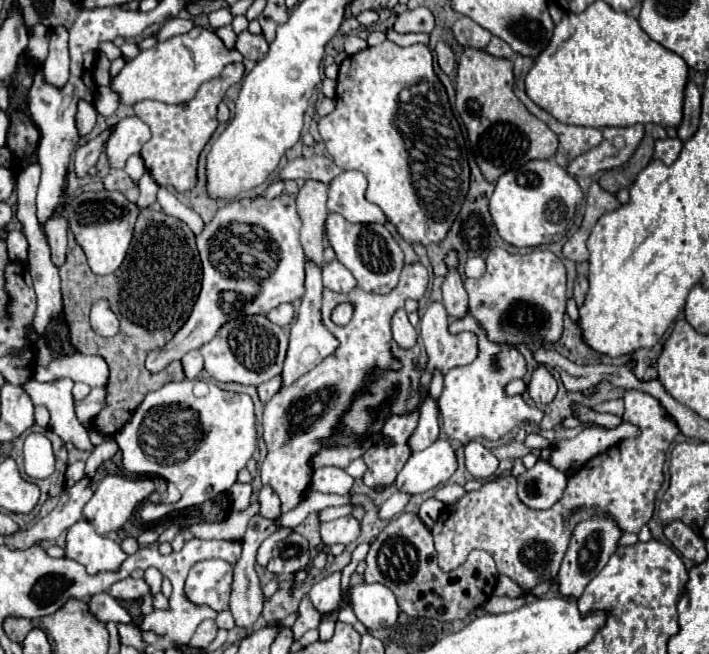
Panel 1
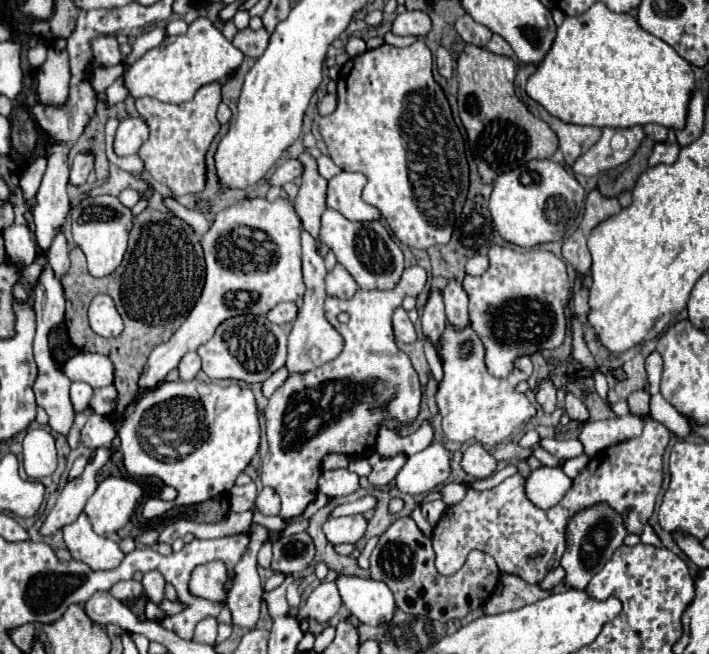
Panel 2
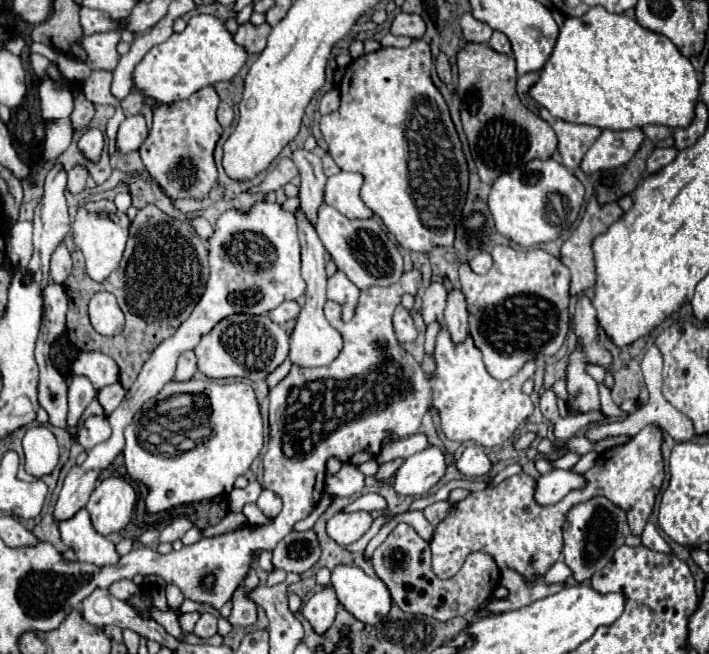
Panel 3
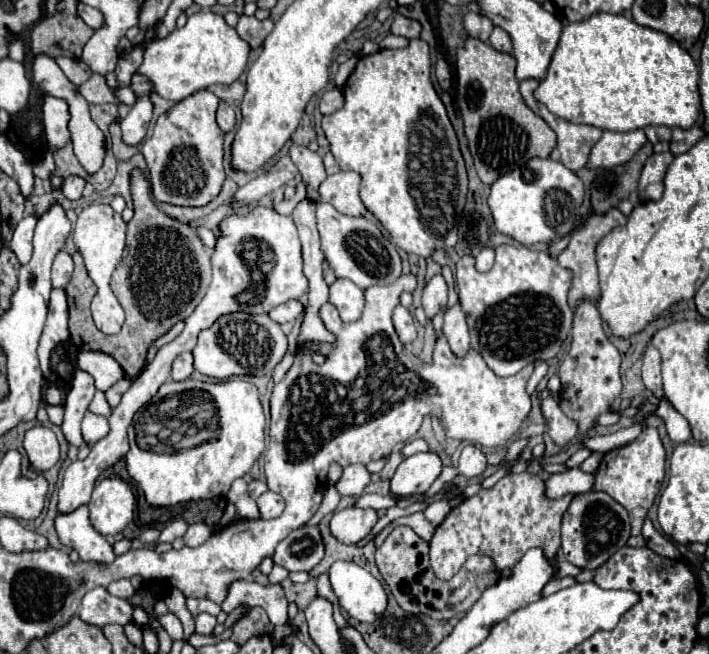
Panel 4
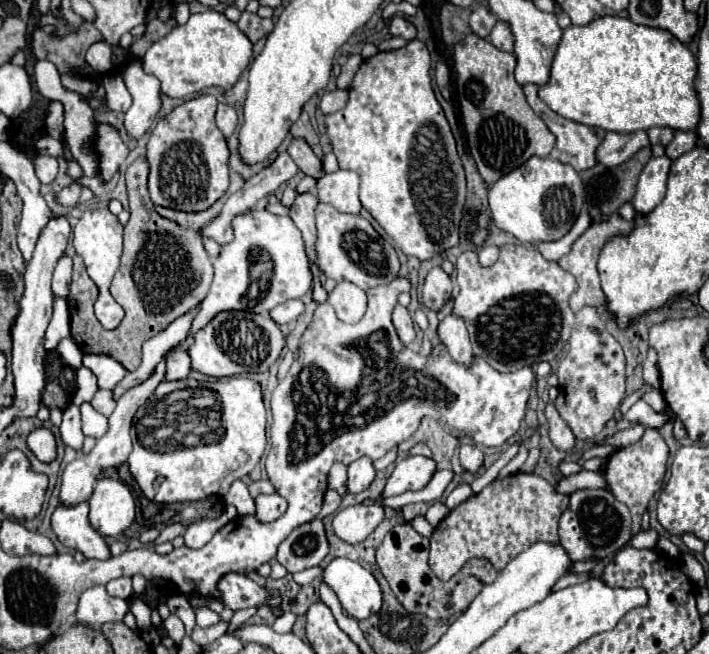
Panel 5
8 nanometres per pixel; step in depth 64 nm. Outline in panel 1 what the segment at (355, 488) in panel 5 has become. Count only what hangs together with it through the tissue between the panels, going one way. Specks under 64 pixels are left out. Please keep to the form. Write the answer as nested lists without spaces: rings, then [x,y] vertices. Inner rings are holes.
[[[324,466],[314,470],[310,490],[324,492],[324,494],[348,494],[352,488],[352,482],[354,480],[342,468]]]

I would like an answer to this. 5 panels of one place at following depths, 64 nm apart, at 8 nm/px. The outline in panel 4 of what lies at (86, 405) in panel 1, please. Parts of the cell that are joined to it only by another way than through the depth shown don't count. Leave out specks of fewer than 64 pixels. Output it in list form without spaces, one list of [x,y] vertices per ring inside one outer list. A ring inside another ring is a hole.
[[[118,380],[112,388],[108,388],[108,390],[104,392],[106,402],[110,404],[110,408],[116,408],[116,406],[118,406],[118,402],[120,402],[122,394],[130,388],[130,384],[132,384],[132,382],[134,382],[134,380]]]

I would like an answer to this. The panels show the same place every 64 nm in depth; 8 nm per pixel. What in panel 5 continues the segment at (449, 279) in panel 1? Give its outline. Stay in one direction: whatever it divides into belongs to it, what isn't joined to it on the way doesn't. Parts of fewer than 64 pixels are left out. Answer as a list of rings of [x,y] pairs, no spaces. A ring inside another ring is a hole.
[[[456,314],[446,316],[438,324],[438,338],[446,344],[452,360],[456,360],[458,364],[464,364],[464,366],[470,364],[472,348],[470,348],[466,324],[464,324],[464,320],[460,316],[456,316]]]

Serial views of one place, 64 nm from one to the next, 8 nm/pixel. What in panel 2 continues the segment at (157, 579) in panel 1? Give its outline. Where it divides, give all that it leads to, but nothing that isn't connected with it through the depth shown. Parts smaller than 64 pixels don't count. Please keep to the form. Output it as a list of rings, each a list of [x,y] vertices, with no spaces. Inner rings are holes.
[[[156,570],[146,572],[142,584],[144,584],[146,596],[148,596],[152,602],[158,604],[158,602],[164,598],[164,584],[166,584],[166,582],[164,582],[164,576],[162,576],[160,572],[156,572]]]

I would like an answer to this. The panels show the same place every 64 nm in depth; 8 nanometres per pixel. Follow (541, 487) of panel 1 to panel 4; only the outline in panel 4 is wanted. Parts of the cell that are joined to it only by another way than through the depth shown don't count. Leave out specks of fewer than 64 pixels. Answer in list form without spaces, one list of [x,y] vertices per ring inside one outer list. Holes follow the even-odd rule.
[[[572,468],[566,472],[552,474],[544,484],[546,484],[546,496],[550,500],[558,500],[566,494],[588,492],[592,488],[592,474],[586,474],[580,468]]]

